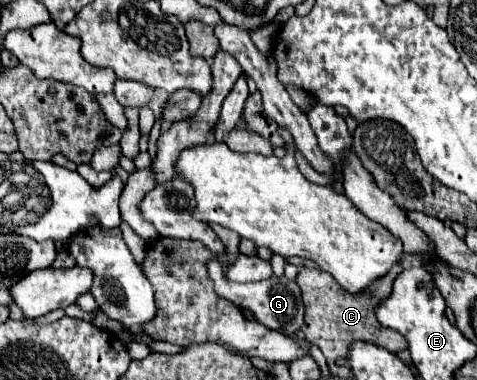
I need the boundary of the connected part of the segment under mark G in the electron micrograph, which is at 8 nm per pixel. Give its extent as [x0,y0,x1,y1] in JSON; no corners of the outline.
[206,259,304,335]

